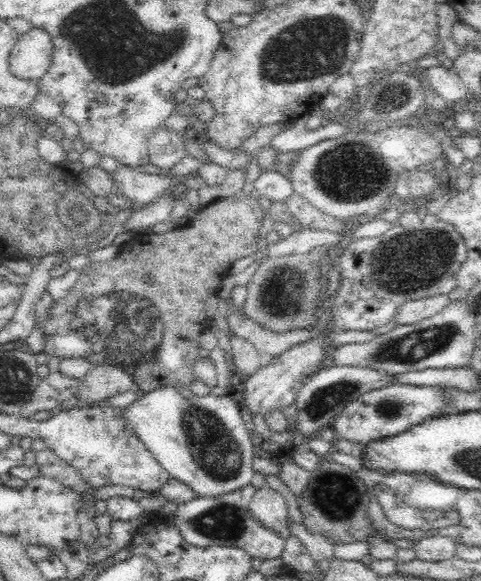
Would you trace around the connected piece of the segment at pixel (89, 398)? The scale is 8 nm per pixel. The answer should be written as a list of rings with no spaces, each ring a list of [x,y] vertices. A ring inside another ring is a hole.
[[[95,363],[80,379],[76,396],[87,405],[95,405],[104,398],[134,390],[136,386],[132,375],[123,367]]]

